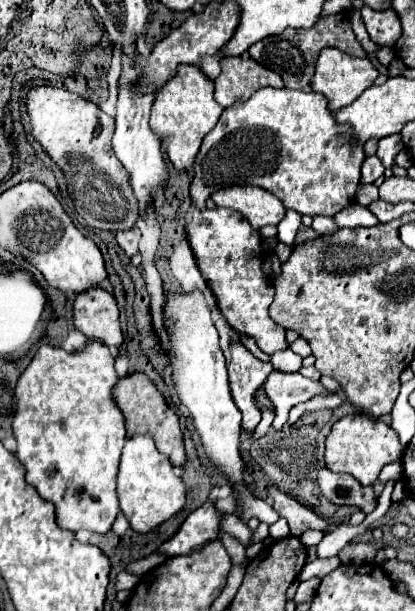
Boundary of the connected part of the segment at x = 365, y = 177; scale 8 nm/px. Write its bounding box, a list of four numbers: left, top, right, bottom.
[360,155,385,184]

